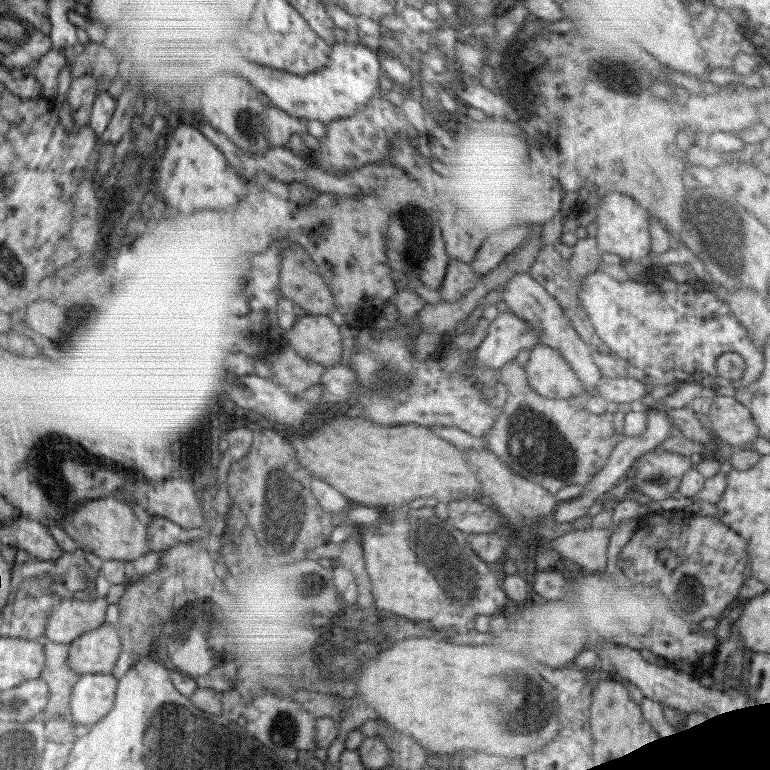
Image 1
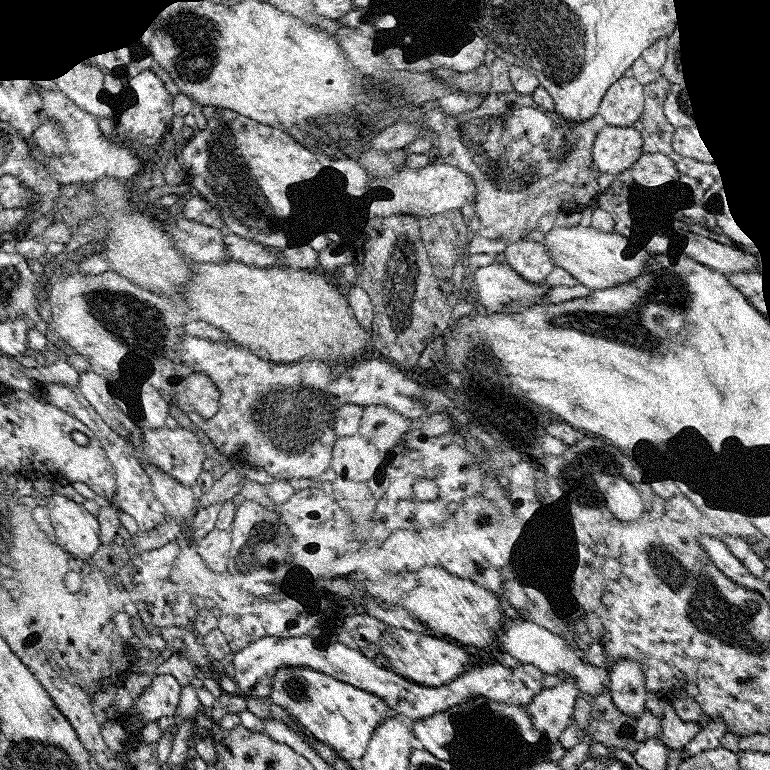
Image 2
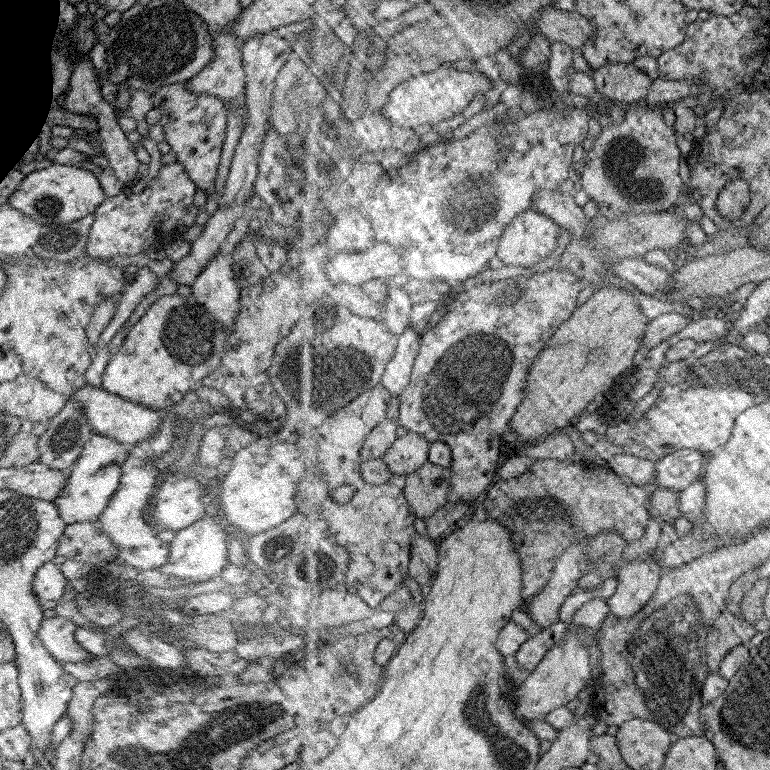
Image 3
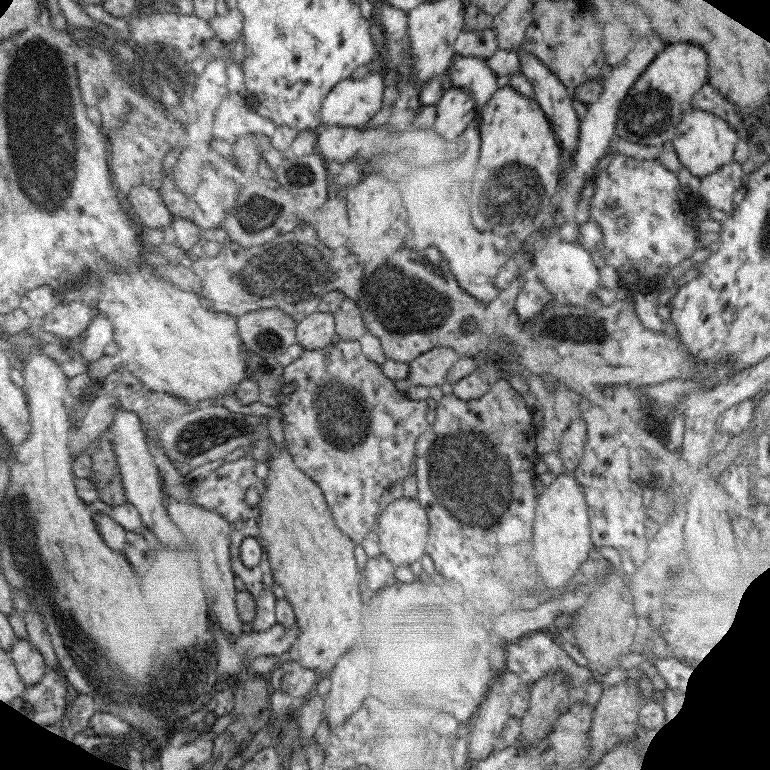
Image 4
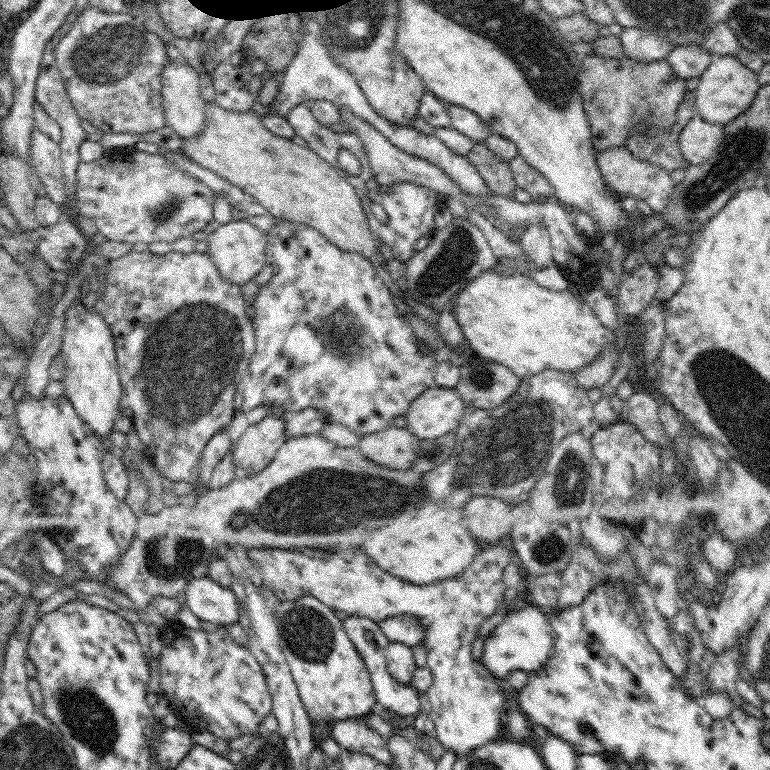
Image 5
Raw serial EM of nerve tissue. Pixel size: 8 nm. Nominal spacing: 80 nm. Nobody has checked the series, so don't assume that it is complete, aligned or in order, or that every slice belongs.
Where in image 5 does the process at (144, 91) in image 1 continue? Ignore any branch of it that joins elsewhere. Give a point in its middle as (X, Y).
(366, 635)

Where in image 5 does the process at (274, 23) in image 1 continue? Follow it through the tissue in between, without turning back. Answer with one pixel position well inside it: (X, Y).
(332, 679)

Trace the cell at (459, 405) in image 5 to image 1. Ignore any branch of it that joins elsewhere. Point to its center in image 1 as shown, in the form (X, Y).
(315, 339)

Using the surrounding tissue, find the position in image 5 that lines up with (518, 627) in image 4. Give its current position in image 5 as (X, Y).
(86, 262)

